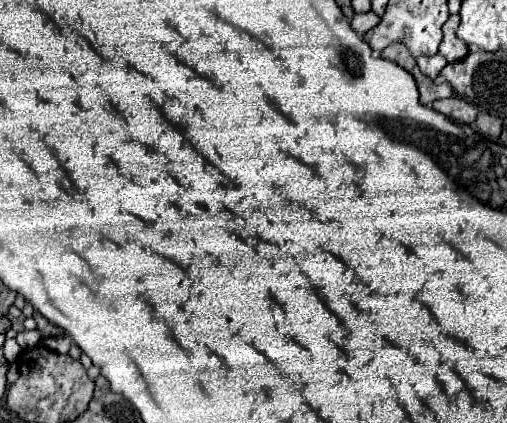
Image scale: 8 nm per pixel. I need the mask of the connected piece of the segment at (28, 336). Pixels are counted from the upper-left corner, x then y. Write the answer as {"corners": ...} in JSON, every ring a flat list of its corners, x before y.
{"corners":[[35,328,35,330,21,330,21,332,17,334,17,342,19,342,19,346,21,346,23,350,27,350,27,348,33,348,35,344,41,342,41,334,39,334,37,328]]}

